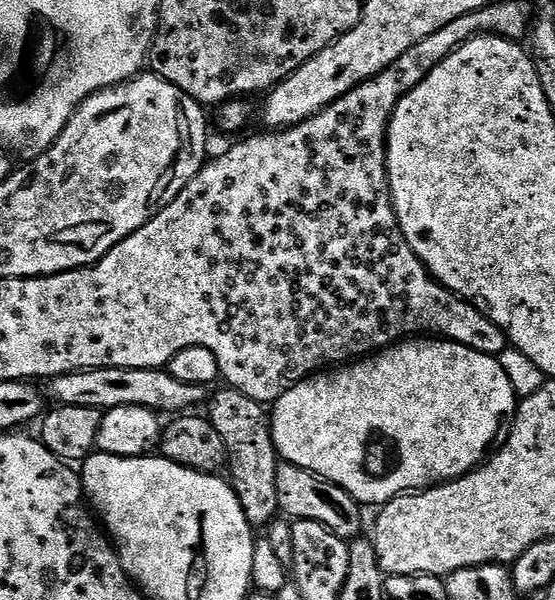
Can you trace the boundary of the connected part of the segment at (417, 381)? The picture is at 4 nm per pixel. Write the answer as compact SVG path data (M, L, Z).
M404 338L389 348L380 348L378 352L370 353L354 362L320 371L318 375L308 376L299 384L287 389L282 398L275 401L269 415L271 418L271 437L280 457L286 463L295 464L298 468L304 468L310 472L316 472L321 478L341 486L341 490L348 492L360 506L367 506L367 504L382 506L390 500L394 500L396 496L402 496L412 490L438 486L472 471L492 451L491 443L494 442L499 427L503 423L506 425L514 417L516 407L515 391L498 358L489 354L481 354L469 346L461 346L452 340Z

